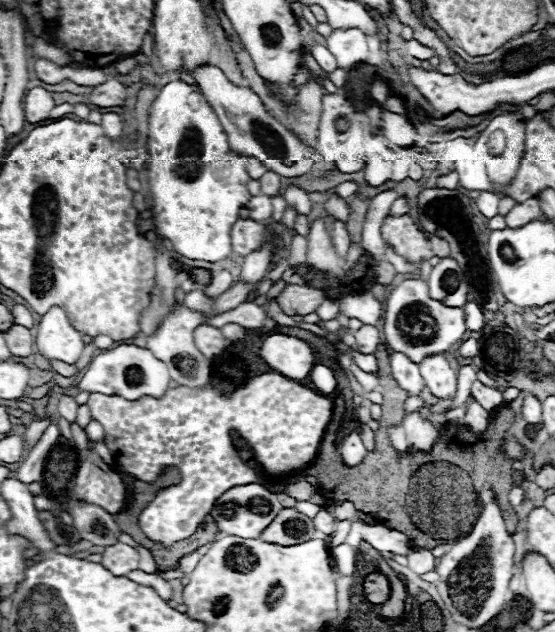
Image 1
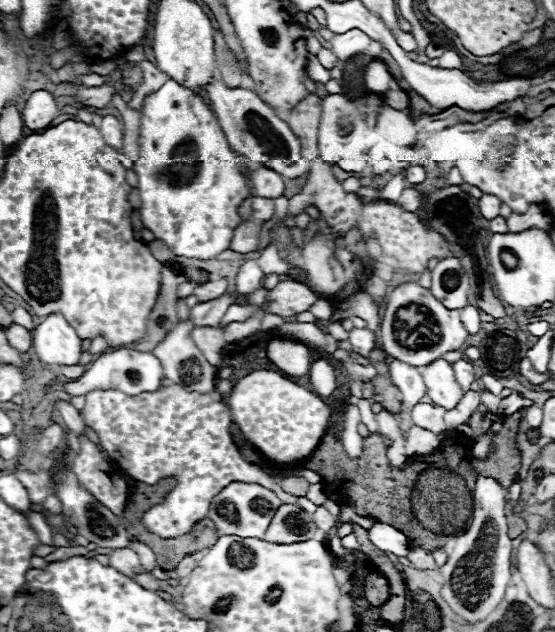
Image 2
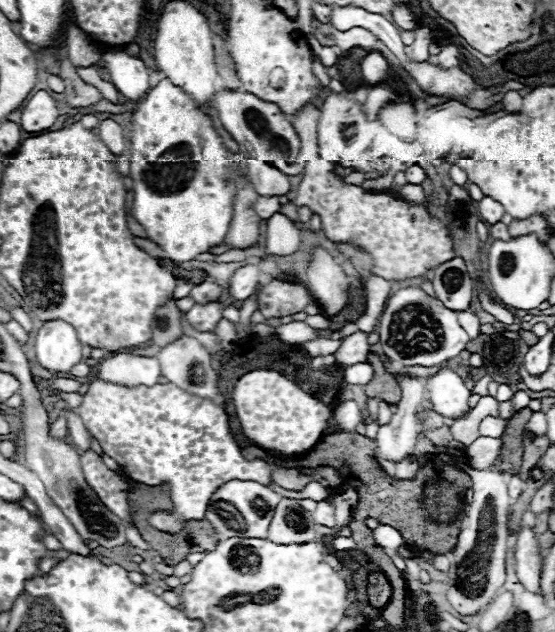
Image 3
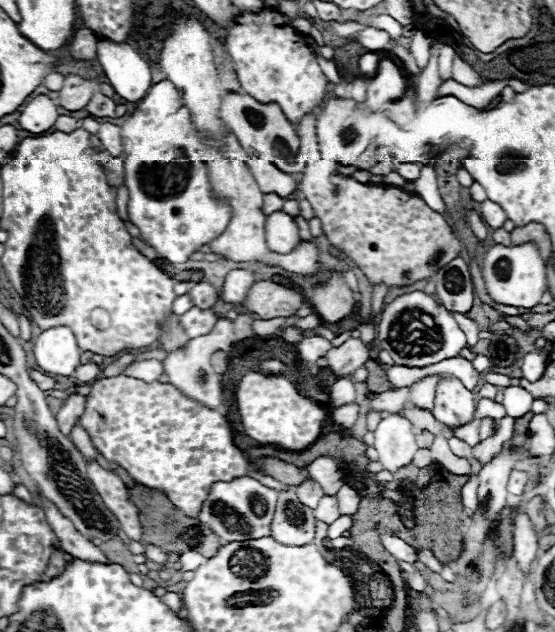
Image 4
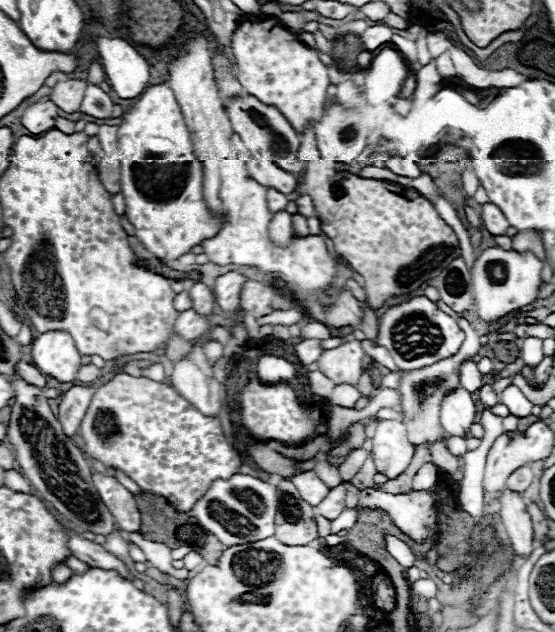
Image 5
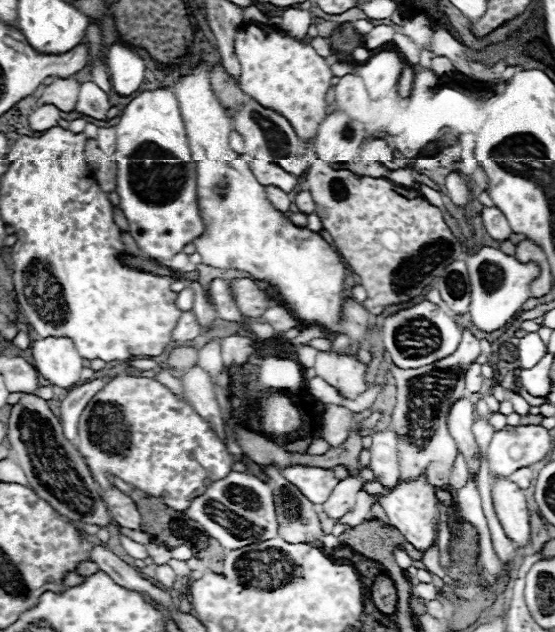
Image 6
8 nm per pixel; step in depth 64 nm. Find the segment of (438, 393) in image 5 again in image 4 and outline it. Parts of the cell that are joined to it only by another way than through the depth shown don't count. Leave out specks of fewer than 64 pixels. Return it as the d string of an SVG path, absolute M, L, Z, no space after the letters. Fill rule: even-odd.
M451 312L452 316L454 316L456 322L460 324L460 328L464 330L464 334L466 334L466 338L468 338L468 346L474 346L476 342L478 342L478 332L480 332L480 328L478 328L478 324L472 320L472 318L468 318L466 314ZM432 376L432 378L424 378L418 380L412 388L410 388L410 400L414 406L432 410L434 408L434 396L436 396L436 384L438 384L440 376Z

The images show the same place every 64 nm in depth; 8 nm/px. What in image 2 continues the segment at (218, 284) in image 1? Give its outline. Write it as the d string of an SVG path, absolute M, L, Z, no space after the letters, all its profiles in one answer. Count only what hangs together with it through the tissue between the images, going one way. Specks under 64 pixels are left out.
M218 278L218 280L210 280L206 284L200 284L194 294L200 298L200 302L206 302L206 300L214 300L218 296L222 296L228 288L228 280L226 278Z

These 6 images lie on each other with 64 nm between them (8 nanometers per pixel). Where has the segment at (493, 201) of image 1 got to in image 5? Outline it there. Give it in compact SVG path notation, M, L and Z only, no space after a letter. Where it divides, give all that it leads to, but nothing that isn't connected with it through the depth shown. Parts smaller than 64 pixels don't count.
M486 202L482 204L482 214L480 214L482 222L484 222L484 228L490 232L490 234L504 234L506 228L510 226L506 216L500 212L500 208L496 208L496 204L492 202Z

